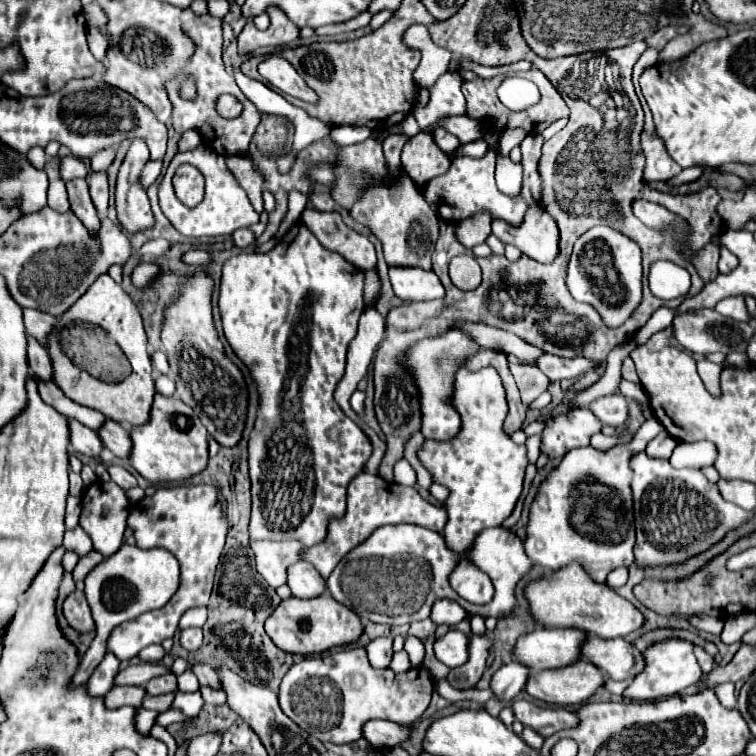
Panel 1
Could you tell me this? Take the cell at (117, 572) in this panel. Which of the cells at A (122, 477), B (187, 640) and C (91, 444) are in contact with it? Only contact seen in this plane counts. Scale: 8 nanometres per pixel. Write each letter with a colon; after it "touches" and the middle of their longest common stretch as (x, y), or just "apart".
A: apart
B: apart
C: apart

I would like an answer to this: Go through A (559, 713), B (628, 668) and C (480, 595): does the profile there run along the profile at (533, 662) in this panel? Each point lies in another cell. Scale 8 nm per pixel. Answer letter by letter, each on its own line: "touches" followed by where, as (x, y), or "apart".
A: apart
B: touches (581, 645)
C: apart

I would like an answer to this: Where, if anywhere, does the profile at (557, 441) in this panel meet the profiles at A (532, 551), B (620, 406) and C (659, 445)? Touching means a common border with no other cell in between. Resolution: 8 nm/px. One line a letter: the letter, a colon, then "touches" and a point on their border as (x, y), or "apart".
A: touches (574, 448)
B: touches (595, 416)
C: apart

